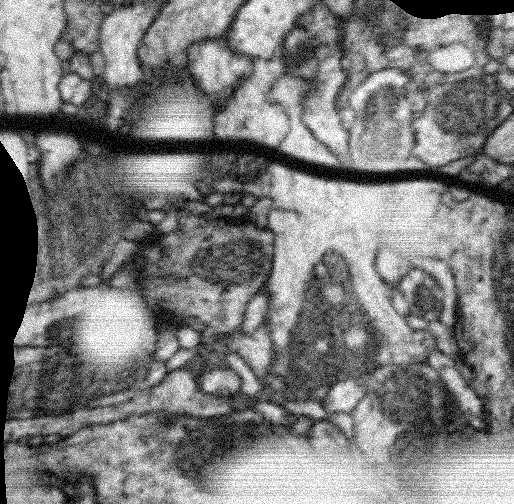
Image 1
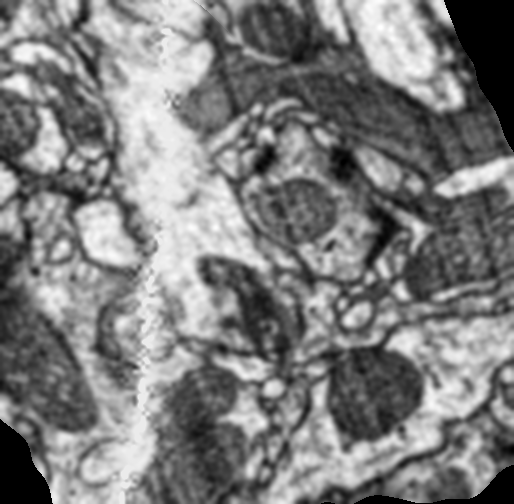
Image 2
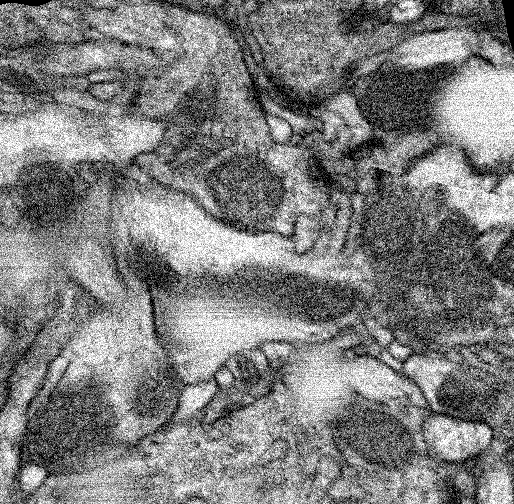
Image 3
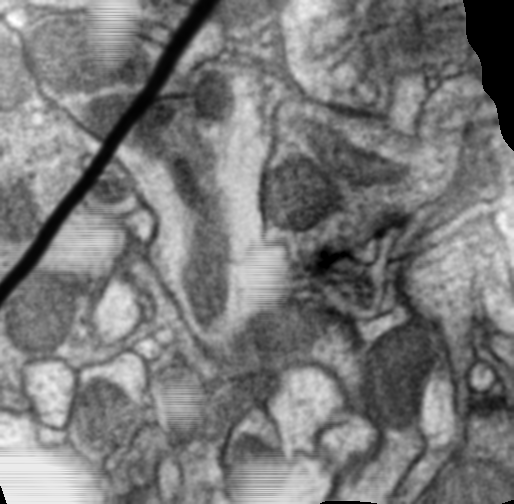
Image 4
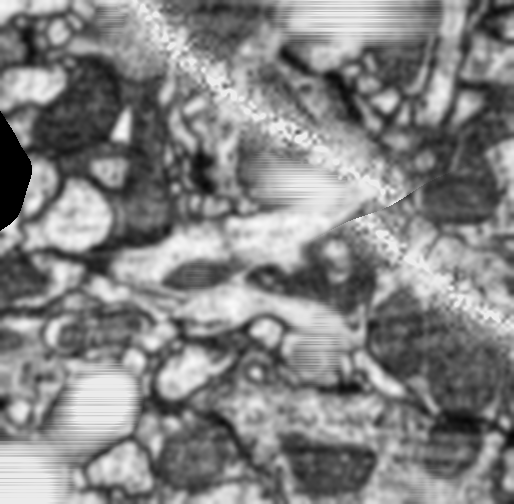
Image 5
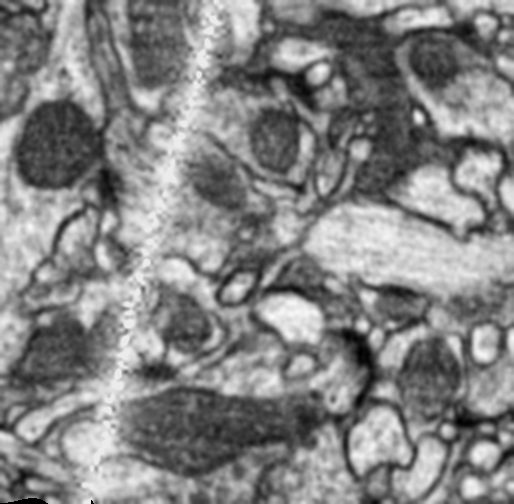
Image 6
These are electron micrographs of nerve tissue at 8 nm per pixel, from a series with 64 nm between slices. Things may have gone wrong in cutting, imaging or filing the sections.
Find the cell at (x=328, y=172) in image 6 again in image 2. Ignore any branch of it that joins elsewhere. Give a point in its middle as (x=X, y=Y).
(x=227, y=162)

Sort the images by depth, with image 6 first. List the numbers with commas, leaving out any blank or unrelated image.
6, 2, 1, 5, 4, 3

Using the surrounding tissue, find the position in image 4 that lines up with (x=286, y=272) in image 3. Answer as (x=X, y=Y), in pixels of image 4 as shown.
(x=230, y=242)

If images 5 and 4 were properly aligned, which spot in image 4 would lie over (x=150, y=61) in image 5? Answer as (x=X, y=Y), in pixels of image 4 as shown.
(x=422, y=281)

